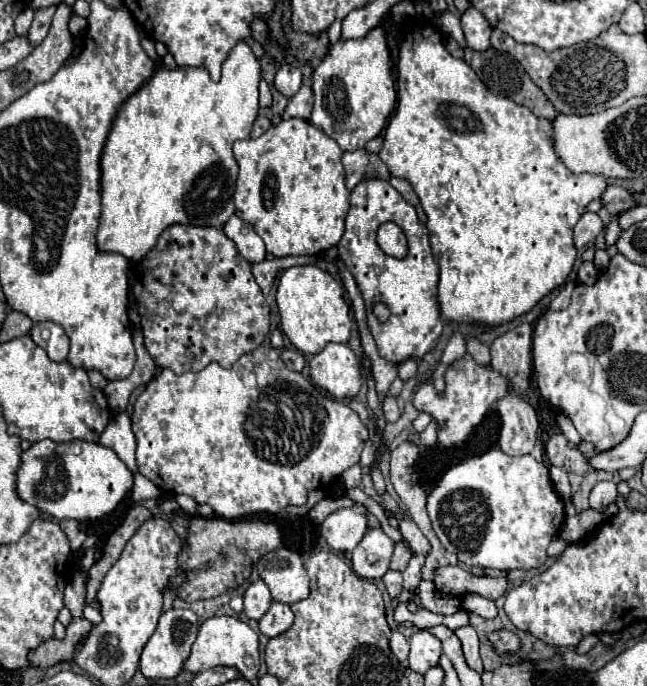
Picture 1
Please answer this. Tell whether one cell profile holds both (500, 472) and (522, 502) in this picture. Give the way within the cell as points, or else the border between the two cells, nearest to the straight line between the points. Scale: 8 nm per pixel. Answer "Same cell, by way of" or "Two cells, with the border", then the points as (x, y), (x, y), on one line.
Same cell, by way of (505, 495)

